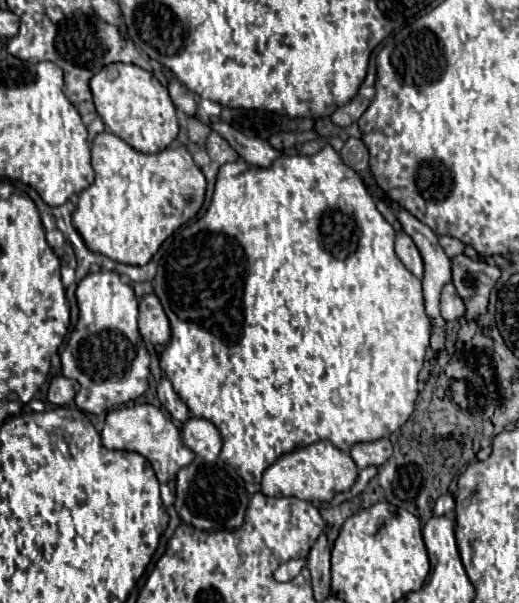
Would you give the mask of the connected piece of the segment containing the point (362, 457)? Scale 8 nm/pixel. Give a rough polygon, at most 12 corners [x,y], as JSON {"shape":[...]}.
{"shape":[[388,437],[356,443],[350,451],[358,469],[382,465],[392,453]]}

